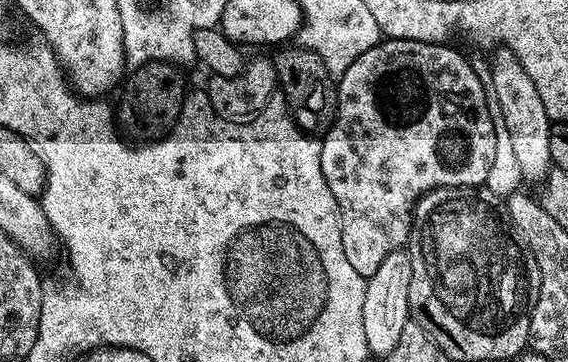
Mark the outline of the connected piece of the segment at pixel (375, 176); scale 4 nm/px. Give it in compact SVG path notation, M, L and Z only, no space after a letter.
M382 39L374 47L370 47L370 51L366 51L362 55L358 55L358 59L354 59L354 63L343 69L339 74L338 84L336 86L336 120L333 121L332 126L327 133L323 134L320 142L320 162L322 163L322 175L326 175L326 183L330 187L330 191L334 195L334 199L338 203L338 211L340 212L340 226L342 227L342 251L346 251L346 260L350 262L350 267L354 267L354 271L358 271L358 275L362 275L365 279L372 277L374 271L378 271L378 267L382 267L382 263L386 259L386 255L391 253L399 253L409 244L410 236L408 232L413 232L414 217L412 221L412 207L416 200L419 199L423 193L428 193L431 189L440 189L445 185L445 190L451 191L453 189L463 189L465 187L480 187L485 184L487 175L489 174L490 165L493 162L495 151L495 127L491 119L490 107L487 106L486 91L483 90L483 85L479 81L476 74L473 62L468 62L462 54L456 49L451 49L448 43L437 43L434 41L411 41L410 39Z

